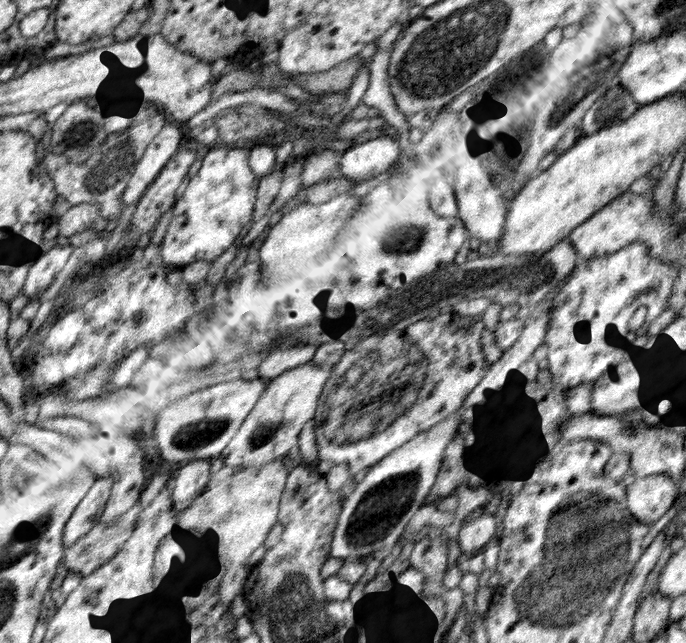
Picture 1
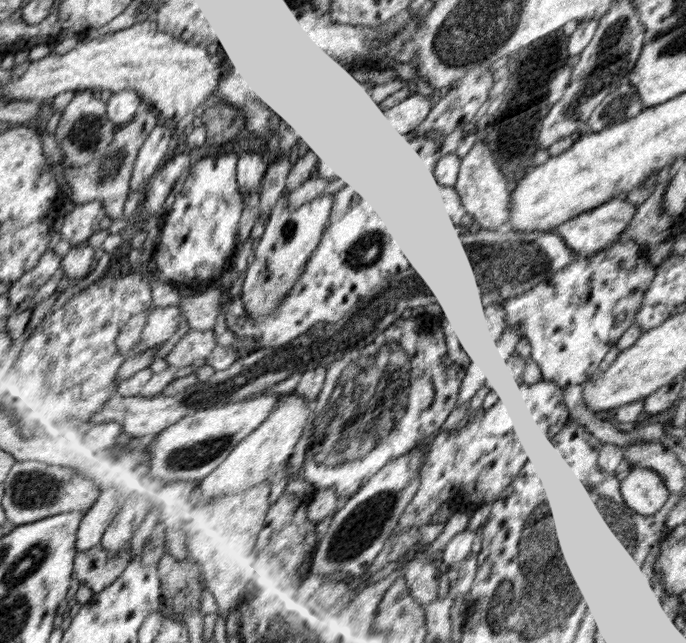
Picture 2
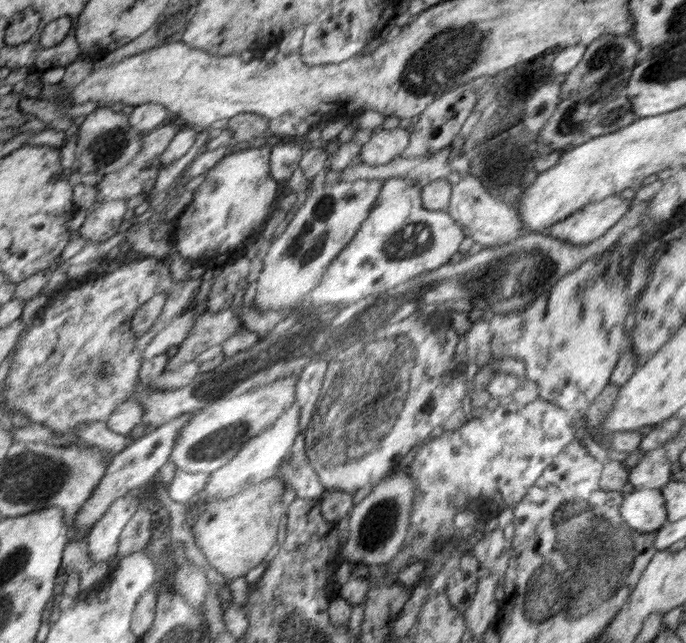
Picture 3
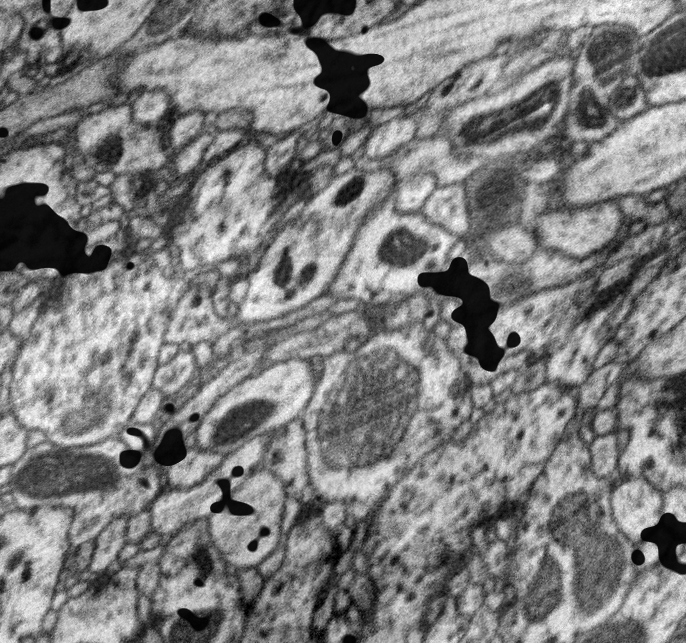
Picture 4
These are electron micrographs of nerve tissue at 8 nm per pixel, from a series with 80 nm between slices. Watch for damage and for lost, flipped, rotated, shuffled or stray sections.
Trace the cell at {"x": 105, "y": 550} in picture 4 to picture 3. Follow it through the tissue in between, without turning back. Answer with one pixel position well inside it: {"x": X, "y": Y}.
{"x": 104, "y": 540}

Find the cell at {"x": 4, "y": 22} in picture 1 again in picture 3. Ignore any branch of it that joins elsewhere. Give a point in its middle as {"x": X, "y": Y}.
{"x": 23, "y": 27}

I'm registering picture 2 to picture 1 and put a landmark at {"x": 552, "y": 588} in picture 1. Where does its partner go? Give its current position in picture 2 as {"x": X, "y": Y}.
{"x": 521, "y": 605}

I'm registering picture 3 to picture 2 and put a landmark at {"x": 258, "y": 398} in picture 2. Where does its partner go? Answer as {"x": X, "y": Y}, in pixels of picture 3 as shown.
{"x": 263, "y": 391}

